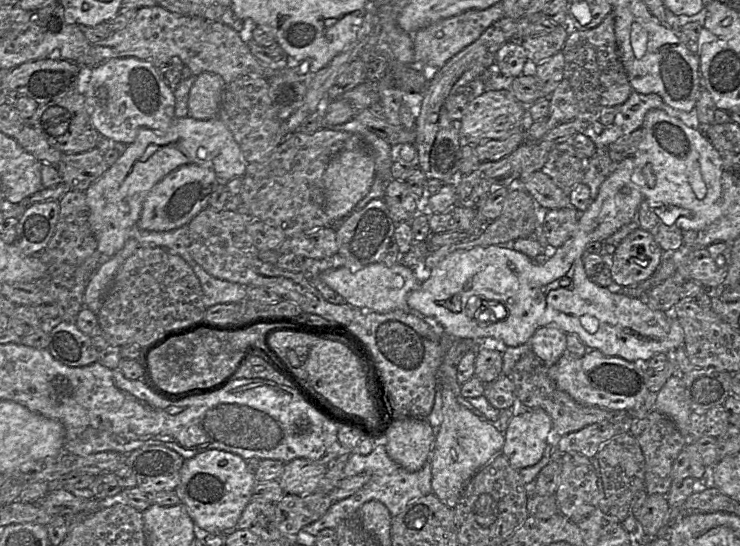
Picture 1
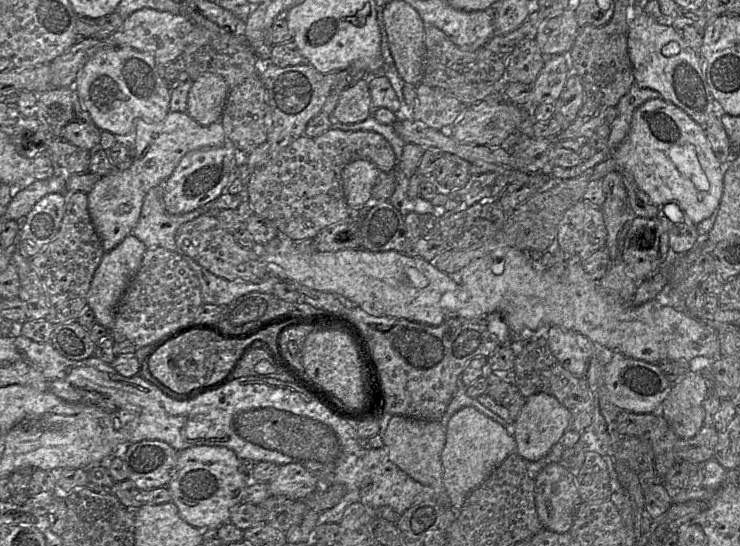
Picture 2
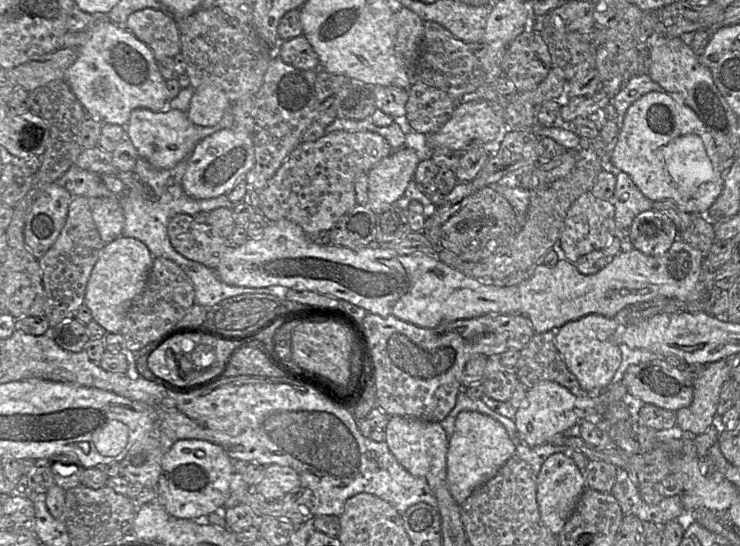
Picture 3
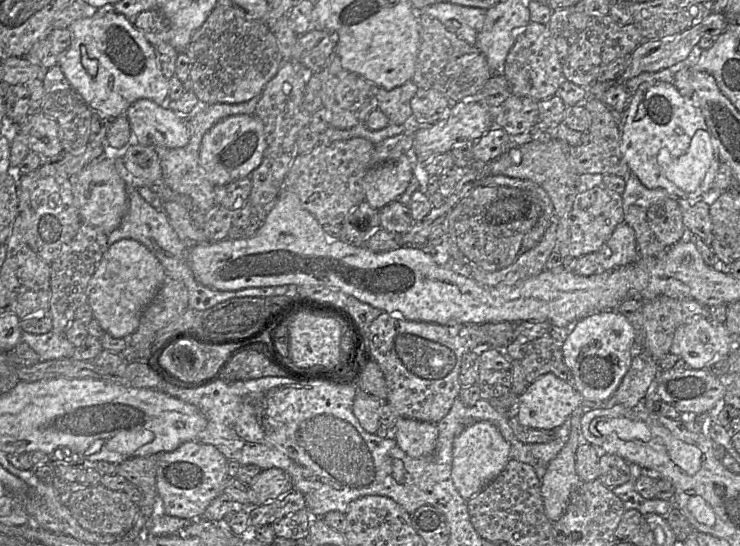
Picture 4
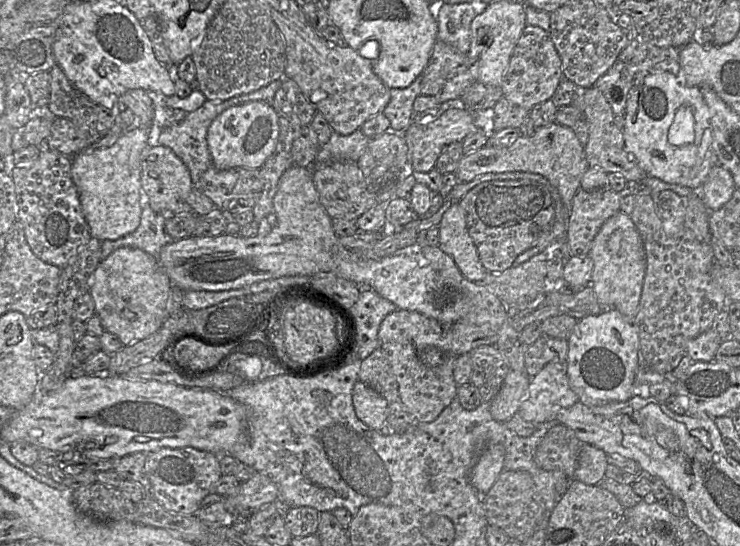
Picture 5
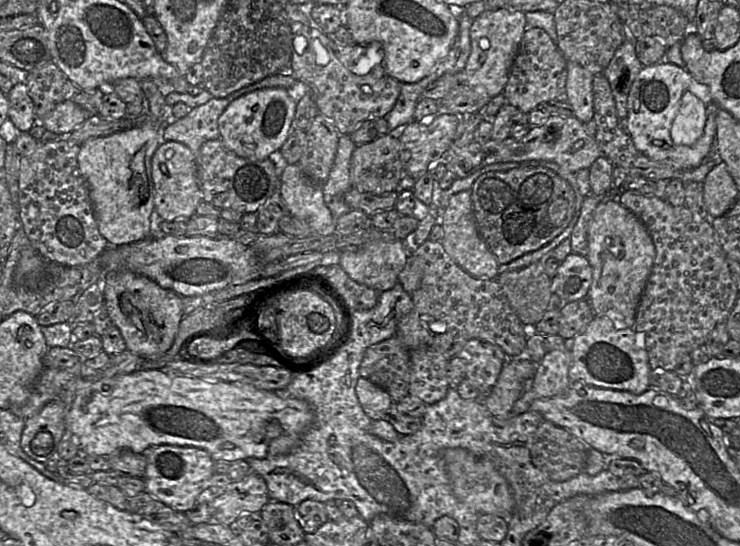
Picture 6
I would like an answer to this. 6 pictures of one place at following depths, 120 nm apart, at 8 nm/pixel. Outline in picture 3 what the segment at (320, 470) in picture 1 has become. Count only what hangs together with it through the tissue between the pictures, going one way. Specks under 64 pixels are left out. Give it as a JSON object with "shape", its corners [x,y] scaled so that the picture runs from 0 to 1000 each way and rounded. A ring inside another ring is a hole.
{"shape":[[[368,850],[359,853],[357,875],[345,890],[345,899],[362,918],[370,918],[405,892],[407,879],[397,859]]]}

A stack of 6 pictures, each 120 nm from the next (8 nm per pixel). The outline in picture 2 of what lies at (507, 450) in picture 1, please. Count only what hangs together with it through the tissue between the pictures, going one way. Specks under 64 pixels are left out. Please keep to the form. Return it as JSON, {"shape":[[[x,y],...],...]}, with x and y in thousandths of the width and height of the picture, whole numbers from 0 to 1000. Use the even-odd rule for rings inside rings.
{"shape":[[[735,718],[716,723],[711,729],[701,758],[692,773],[696,828],[709,844],[724,844],[735,837],[745,819],[755,810],[769,786],[772,758],[749,725]]]}

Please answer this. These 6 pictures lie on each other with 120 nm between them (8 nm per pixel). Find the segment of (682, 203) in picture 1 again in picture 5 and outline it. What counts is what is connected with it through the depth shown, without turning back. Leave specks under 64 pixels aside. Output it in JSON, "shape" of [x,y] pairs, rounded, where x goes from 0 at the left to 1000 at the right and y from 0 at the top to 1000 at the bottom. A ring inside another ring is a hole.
{"shape":[[[876,128],[861,136],[849,172],[843,214],[841,242],[845,271],[878,324],[946,348],[961,310],[972,300],[965,275],[964,234],[955,190],[949,179],[936,179],[934,159],[919,152],[915,139],[905,132]],[[922,192],[935,200],[939,256],[931,266],[911,267],[903,258],[903,242],[914,203]]]}

